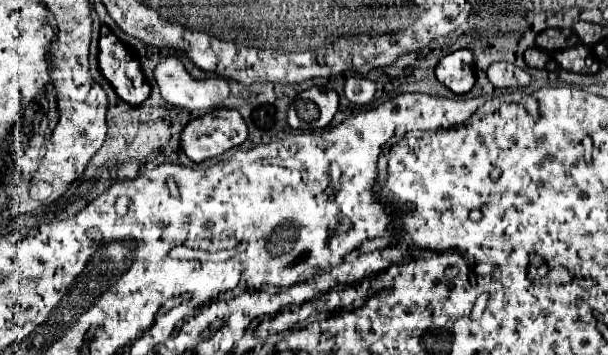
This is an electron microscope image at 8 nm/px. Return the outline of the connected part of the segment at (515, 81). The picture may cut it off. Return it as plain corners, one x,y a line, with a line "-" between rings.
499,61
499,63
493,63
489,69
487,69
487,77
491,81
493,87
497,89
505,89
505,87
521,87
521,81
525,83
525,87
531,83
531,77
521,71
517,65
513,63
505,63
505,61

